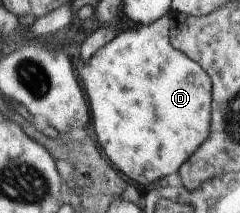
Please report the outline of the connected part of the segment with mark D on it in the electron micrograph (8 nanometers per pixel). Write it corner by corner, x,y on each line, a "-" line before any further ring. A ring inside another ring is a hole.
165,16
119,32
90,56
87,64
81,62
75,71
91,110
91,135
115,168
137,184
151,184
177,171
209,132
209,77
196,62
172,47
168,39
168,22

